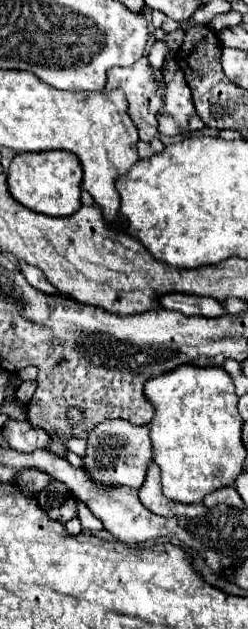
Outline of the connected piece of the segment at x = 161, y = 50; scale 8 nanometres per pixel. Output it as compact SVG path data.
M157 41L157 43L153 45L151 53L149 53L149 63L151 63L153 67L159 67L159 69L161 69L161 65L163 65L165 57L167 57L167 55L175 55L175 53L177 53L175 49L169 49L169 45L165 45L165 43Z

